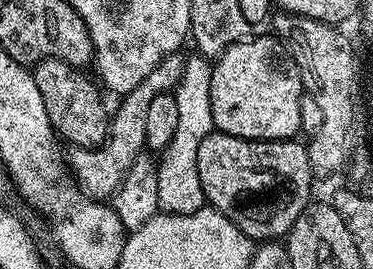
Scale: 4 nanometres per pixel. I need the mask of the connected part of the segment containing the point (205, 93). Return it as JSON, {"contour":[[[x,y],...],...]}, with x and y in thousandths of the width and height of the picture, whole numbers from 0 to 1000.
{"contour":[[[536,201],[496,208],[491,275],[480,290],[469,353],[480,394],[480,457],[458,528],[426,572],[424,766],[434,788],[458,796],[523,796],[523,781],[552,770],[544,691],[534,680],[534,543],[555,498],[576,487],[566,424],[566,275],[571,238]]]}

